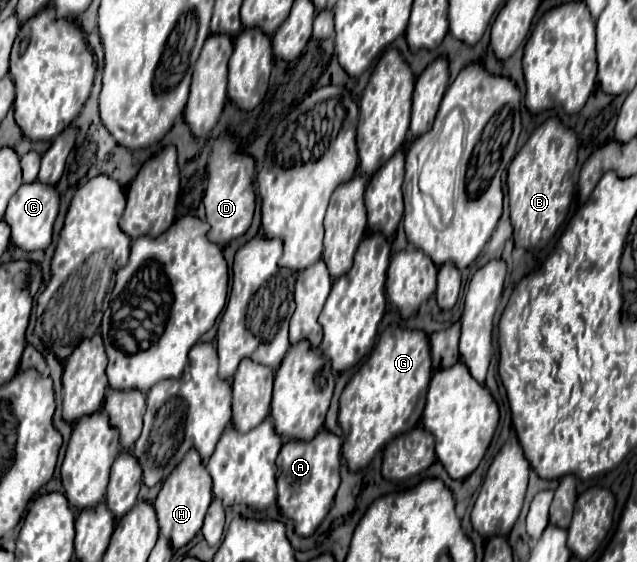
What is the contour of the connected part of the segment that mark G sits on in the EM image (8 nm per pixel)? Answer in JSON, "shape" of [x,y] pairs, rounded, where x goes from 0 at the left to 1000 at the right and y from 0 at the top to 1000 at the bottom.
{"shape":[[[625,580],[603,587],[590,619],[534,705],[531,747],[540,769],[537,808],[553,840],[575,833],[612,783],[653,762],[669,719],[675,673],[678,637],[672,598],[659,587],[644,591]]]}

